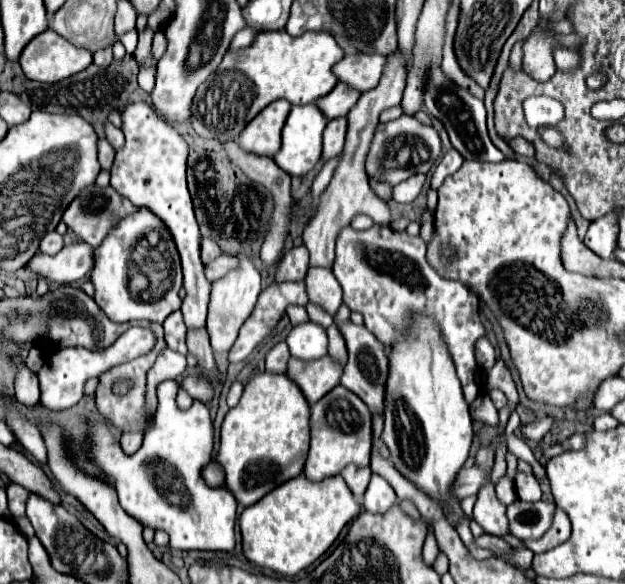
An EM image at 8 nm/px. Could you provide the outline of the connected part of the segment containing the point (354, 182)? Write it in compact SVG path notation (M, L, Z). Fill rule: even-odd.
M397 54L387 56L387 68L383 72L383 78L379 82L377 88L367 90L361 94L359 102L349 110L347 120L349 120L349 128L347 128L347 140L345 140L345 150L341 154L341 160L333 172L333 178L329 182L329 186L325 188L325 192L321 194L321 202L319 202L319 212L315 214L315 218L307 224L305 232L303 232L303 244L311 254L309 266L333 266L333 258L335 258L335 240L339 236L339 232L351 224L351 220L357 214L365 214L369 216L375 224L389 224L391 222L391 210L387 206L387 202L379 200L373 190L369 188L369 178L365 172L365 158L369 154L369 146L373 140L373 134L379 126L379 114L387 108L399 106L401 96L403 96L403 88L405 88L405 70L403 70L403 60Z

